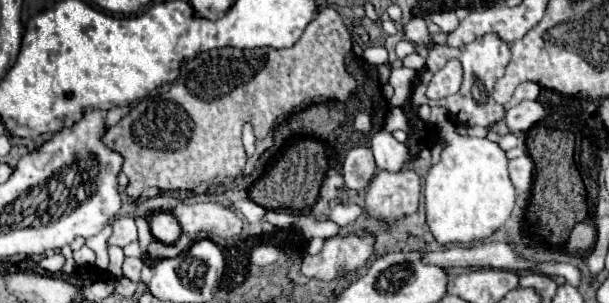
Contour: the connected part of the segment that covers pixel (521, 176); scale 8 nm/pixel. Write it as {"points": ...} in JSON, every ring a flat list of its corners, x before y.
{"points":[[528,154,510,160,508,162,508,172,510,172,510,180,514,184,514,188,522,194,522,192,530,192,532,188,532,176,534,176,534,164,530,160]]}

